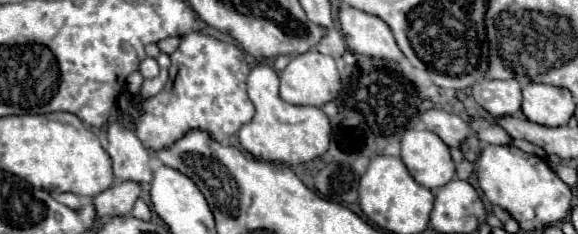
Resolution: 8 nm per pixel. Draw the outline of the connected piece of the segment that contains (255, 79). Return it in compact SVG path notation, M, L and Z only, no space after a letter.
M258 64L252 68L248 76L248 96L256 106L256 114L252 122L244 124L238 132L240 144L246 152L250 152L256 160L266 162L282 162L288 166L296 166L302 162L310 162L322 156L328 150L330 142L330 122L320 108L312 106L294 106L278 96L278 74L266 66Z

